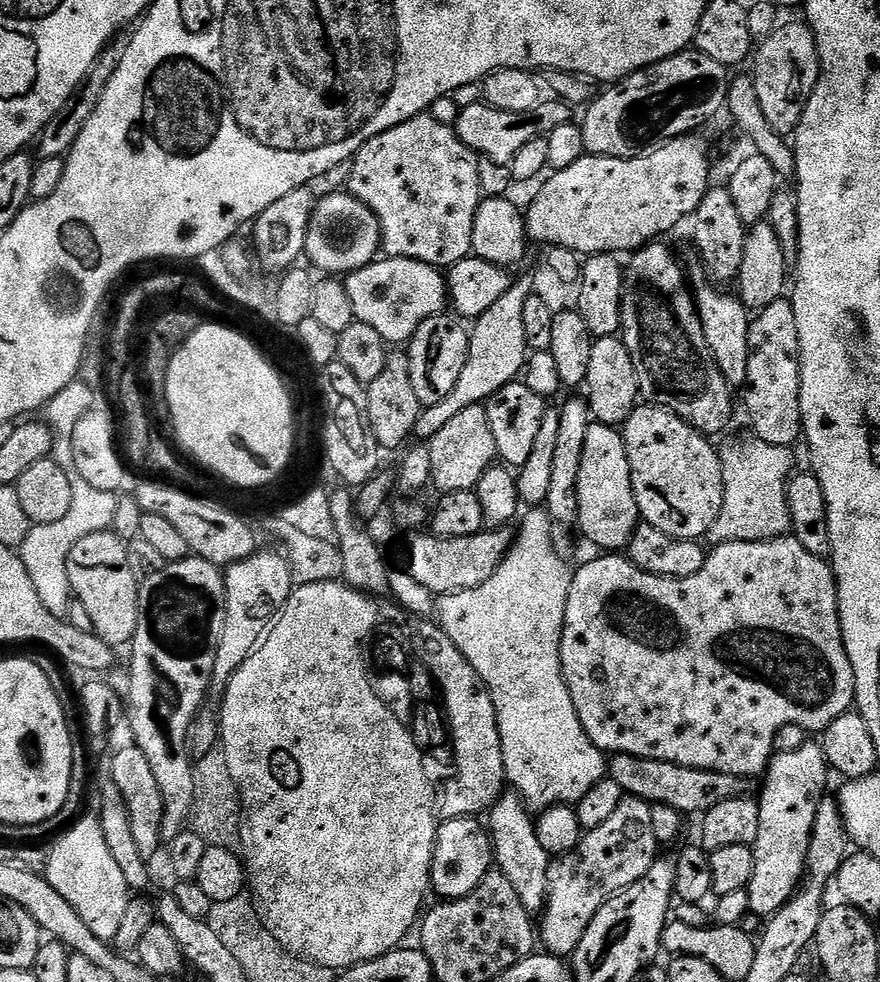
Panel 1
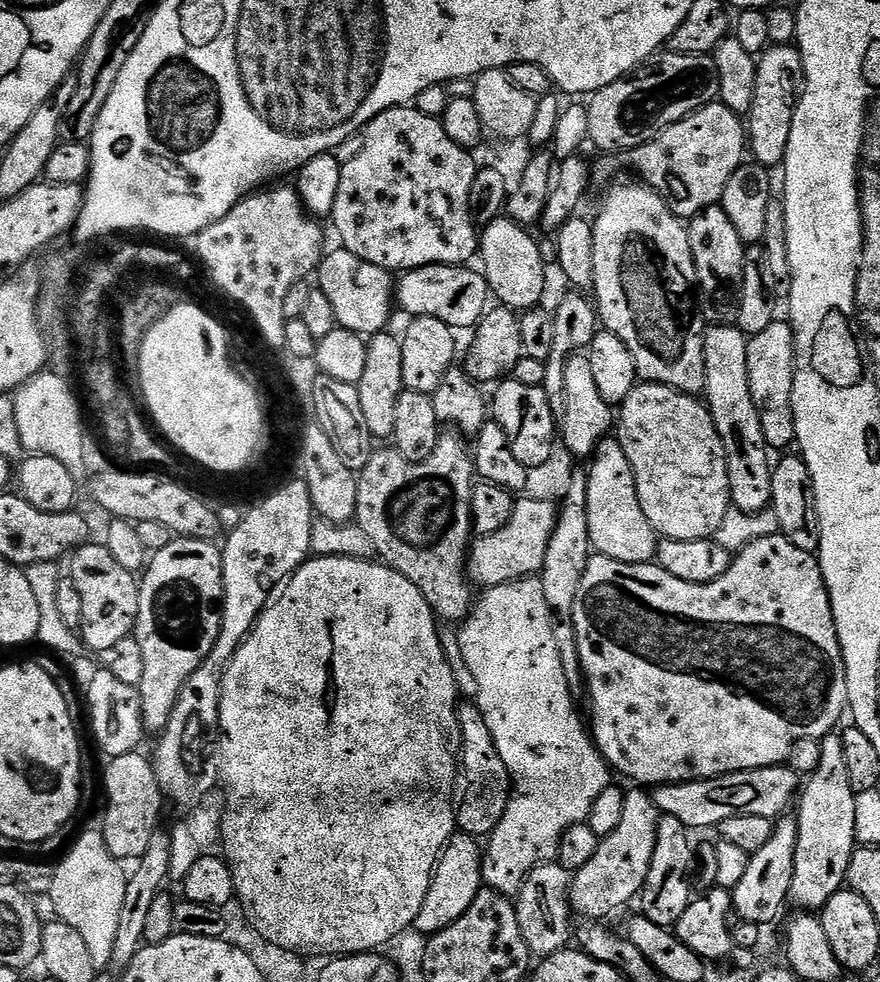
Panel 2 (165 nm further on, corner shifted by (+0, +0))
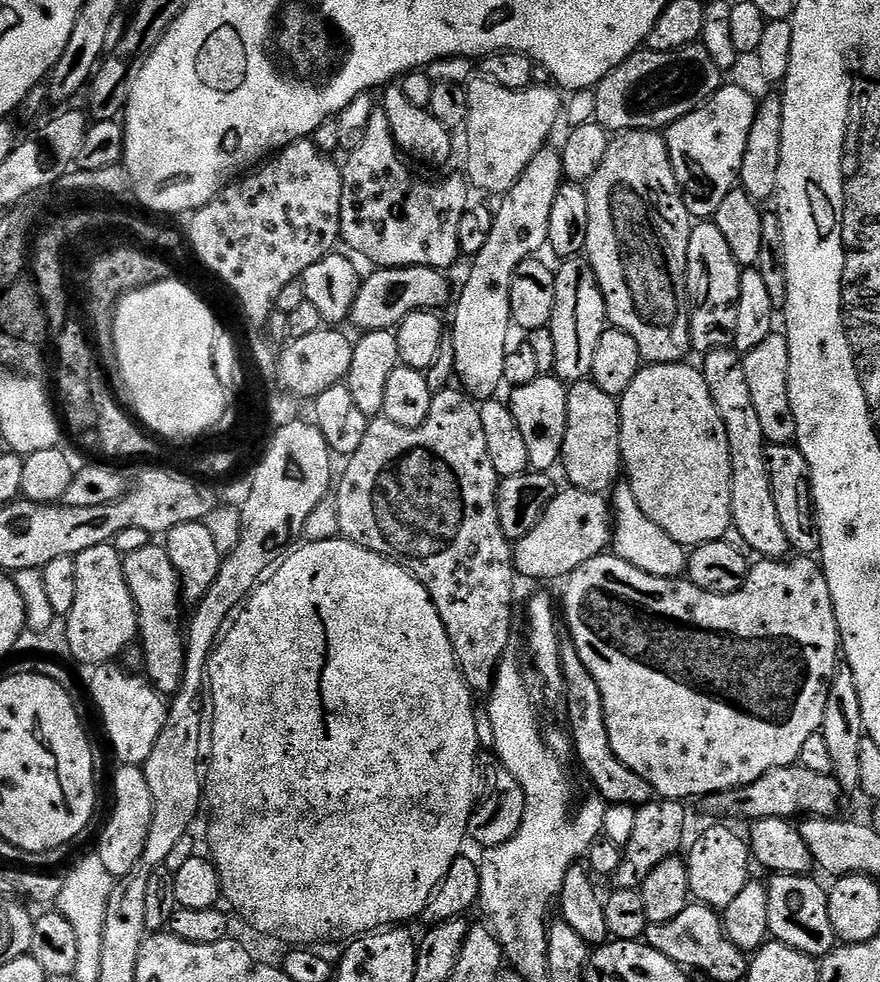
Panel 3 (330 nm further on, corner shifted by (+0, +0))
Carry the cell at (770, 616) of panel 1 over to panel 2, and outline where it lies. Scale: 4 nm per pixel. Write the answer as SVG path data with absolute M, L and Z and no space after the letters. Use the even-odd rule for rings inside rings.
M779 534L767 536L766 538L758 538L754 542L747 544L744 549L733 555L732 565L726 570L726 574L722 574L722 578L718 578L709 584L682 582L682 578L674 578L674 574L666 574L666 570L662 570L660 565L655 562L651 564L627 564L626 562L611 560L599 554L593 555L586 566L586 574L582 574L582 586L578 586L578 602L574 602L574 630L578 634L578 654L582 658L586 696L587 699L592 699L590 735L596 742L596 749L607 760L608 767L615 770L619 775L621 772L622 775L629 776L636 783L633 785L636 786L648 786L644 784L652 784L651 786L685 784L691 780L709 780L715 776L725 776L726 774L734 774L735 772L749 772L755 768L769 768L775 764L783 765L790 754L790 746L794 746L794 742L798 742L798 738L814 738L815 740L820 740L829 735L835 729L832 727L843 716L846 716L846 709L848 708L848 683L846 682L846 670L844 669L844 651L840 649L840 639L838 638L838 630L834 622L832 603L828 597L828 588L824 584L824 575L820 569L819 559L811 552L798 550L798 546L794 546L794 542L790 542L785 536Z

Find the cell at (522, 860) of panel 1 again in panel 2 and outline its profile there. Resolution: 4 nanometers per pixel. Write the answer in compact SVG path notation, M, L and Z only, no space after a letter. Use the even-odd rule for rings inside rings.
M558 863L543 864L534 870L522 882L520 892L514 898L516 913L518 914L518 926L522 930L522 938L526 938L526 946L532 951L533 957L543 958L560 952L569 947L570 941L574 936L574 924L568 919L573 919L574 913L568 902L568 885L570 883L570 874Z

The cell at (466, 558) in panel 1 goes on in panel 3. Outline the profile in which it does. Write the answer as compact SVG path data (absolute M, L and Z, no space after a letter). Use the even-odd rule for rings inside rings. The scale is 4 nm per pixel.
M571 486L565 489L557 491L538 526L526 538L515 541L516 570L523 579L563 581L578 566L609 551L614 527L611 503L599 492Z

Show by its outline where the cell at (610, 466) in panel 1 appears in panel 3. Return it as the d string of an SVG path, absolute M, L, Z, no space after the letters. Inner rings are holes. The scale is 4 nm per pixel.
M627 482L617 483L610 493L614 527L612 529L611 547L615 555L622 557L630 566L642 570L646 574L654 574L658 578L671 580L683 577L688 567L688 552L683 544L674 542L666 530L654 526L646 514L642 514L638 502L634 498L634 490L630 490Z

